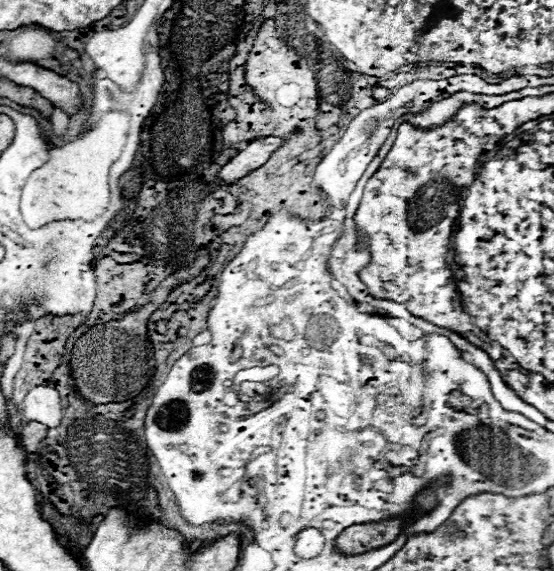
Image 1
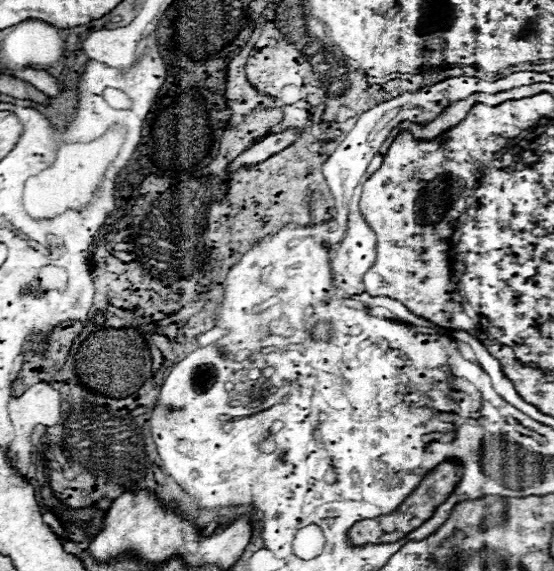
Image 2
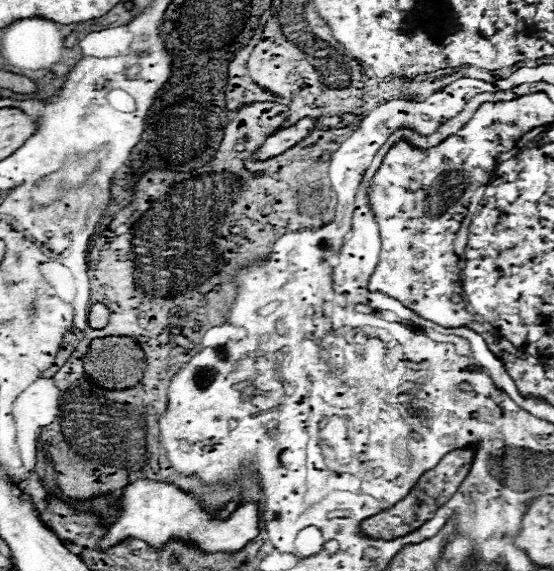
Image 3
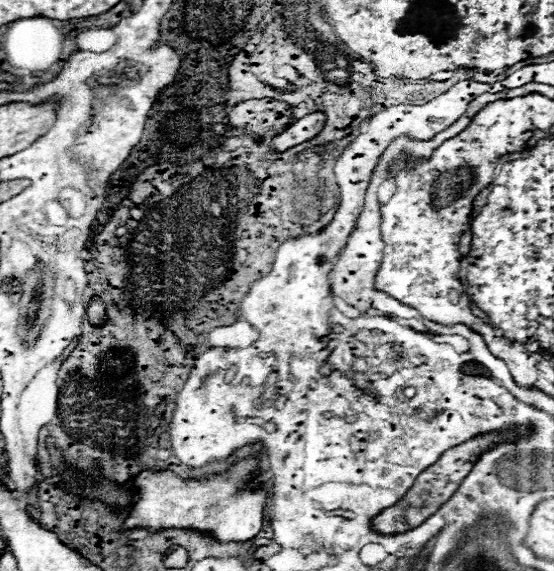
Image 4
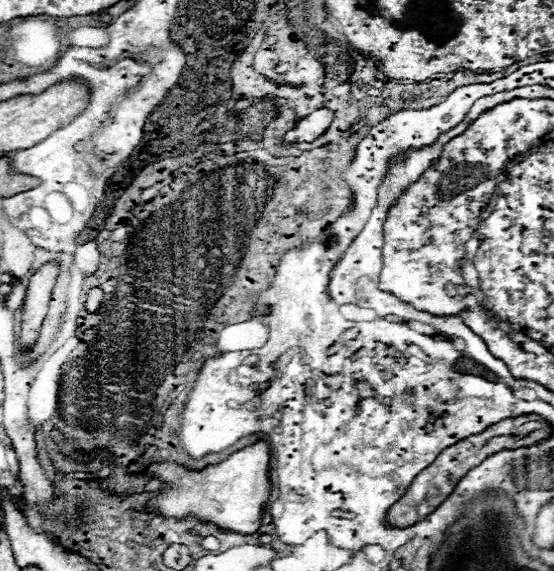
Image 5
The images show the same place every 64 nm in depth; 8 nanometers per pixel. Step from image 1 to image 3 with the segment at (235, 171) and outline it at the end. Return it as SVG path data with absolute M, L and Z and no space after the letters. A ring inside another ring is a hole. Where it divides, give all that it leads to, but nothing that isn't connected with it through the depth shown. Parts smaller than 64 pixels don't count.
M302 118L300 122L296 122L284 130L278 130L262 144L262 148L256 152L254 158L264 160L264 158L272 158L272 156L286 152L288 148L292 148L300 140L304 140L314 130L314 126L316 126L316 118Z

